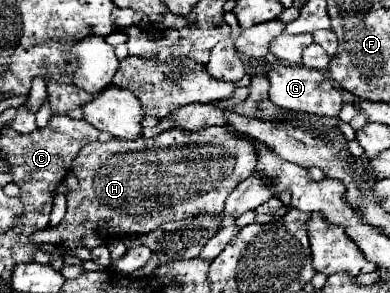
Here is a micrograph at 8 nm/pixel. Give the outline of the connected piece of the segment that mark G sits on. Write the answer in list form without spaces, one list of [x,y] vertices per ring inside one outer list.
[[[300,65],[274,67],[268,73],[270,101],[278,107],[292,109],[292,111],[304,111],[304,113],[312,113],[312,115],[320,115],[320,117],[338,117],[338,113],[342,109],[342,91],[334,89],[334,87],[328,87],[320,79],[328,79],[328,77],[320,71],[306,69],[306,67],[300,67]]]

